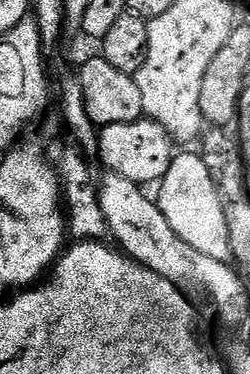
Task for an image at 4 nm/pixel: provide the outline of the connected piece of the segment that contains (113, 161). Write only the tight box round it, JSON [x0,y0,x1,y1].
[97,119,176,187]

